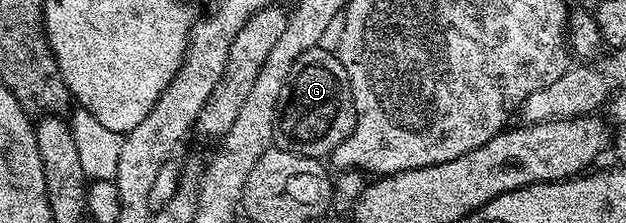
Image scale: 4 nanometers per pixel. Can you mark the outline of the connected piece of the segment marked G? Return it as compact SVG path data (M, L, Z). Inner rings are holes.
M319 47L305 50L305 54L293 62L293 70L277 102L274 147L302 156L327 158L354 129L355 103L345 66L341 66L335 52Z

